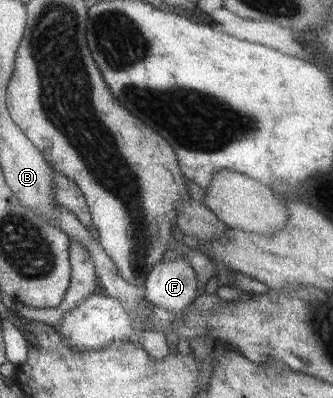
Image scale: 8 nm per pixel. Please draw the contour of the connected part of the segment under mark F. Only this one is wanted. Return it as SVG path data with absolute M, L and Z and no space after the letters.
M172 260L156 264L147 275L143 288L143 298L155 307L171 313L182 312L189 307L196 294L195 273L187 261Z

